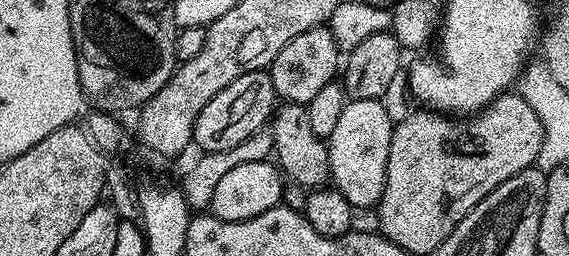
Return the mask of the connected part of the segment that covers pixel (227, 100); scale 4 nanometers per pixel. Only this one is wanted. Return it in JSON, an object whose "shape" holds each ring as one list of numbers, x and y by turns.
{"shape":[[253,70,228,84,228,88,220,88,208,104,196,116,194,125,195,147,199,151,211,154,224,152,228,148,236,148,240,140,248,140,252,132,263,129,271,121,276,109,276,95,272,88,272,80,266,70]]}

